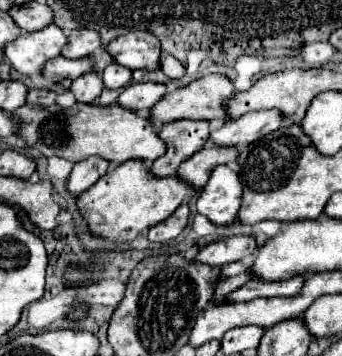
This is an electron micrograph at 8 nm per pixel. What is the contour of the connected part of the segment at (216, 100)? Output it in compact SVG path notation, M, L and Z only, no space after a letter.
M208 74L202 76L194 82L190 82L184 88L176 88L170 94L164 94L160 102L156 102L150 110L150 120L156 126L174 122L174 120L184 120L184 118L196 118L196 120L214 120L214 118L224 118L224 102L234 94L232 82L222 76L222 74Z

